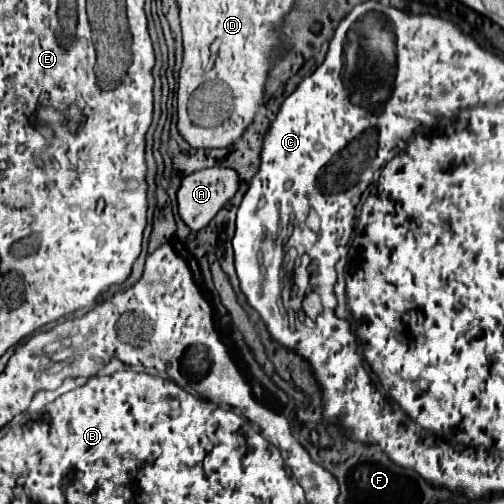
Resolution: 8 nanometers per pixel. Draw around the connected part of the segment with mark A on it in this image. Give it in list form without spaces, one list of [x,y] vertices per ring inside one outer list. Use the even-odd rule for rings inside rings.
[[[225,167],[201,169],[201,171],[195,171],[187,177],[183,177],[181,187],[177,191],[177,209],[179,209],[181,219],[193,233],[197,233],[199,229],[209,225],[209,221],[217,215],[217,211],[235,195],[237,187],[239,187],[237,173],[233,169],[225,169]]]

